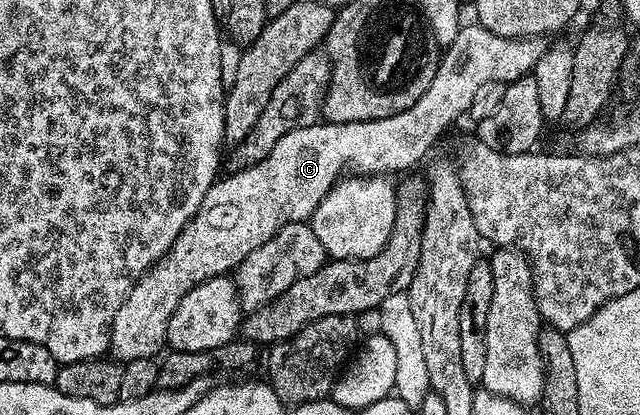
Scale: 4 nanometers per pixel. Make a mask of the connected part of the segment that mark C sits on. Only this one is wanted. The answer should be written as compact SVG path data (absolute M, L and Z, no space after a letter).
M460 24L457 39L453 39L453 43L442 50L437 75L433 75L433 83L429 83L425 95L421 95L421 99L417 99L413 107L376 121L354 121L344 125L316 123L294 129L277 139L277 147L273 147L273 151L269 151L265 159L253 163L247 169L228 172L228 177L220 176L215 184L209 187L201 207L193 215L191 222L183 228L173 247L169 247L164 257L148 269L128 291L113 319L110 356L120 363L126 363L133 359L154 358L155 353L159 352L162 354L167 345L169 319L173 319L177 303L181 303L181 299L185 299L185 295L189 295L193 287L238 269L250 253L257 251L261 243L269 243L269 239L273 239L273 235L277 235L281 227L294 221L306 222L317 211L321 199L329 195L335 182L344 176L343 168L346 165L355 175L396 175L395 173L402 174L404 171L414 170L411 168L434 147L435 140L443 133L443 128L470 110L473 95L477 95L477 91L485 87L485 83L510 83L528 76L549 46L541 37L502 37L493 35L493 31L483 25L470 24Z

